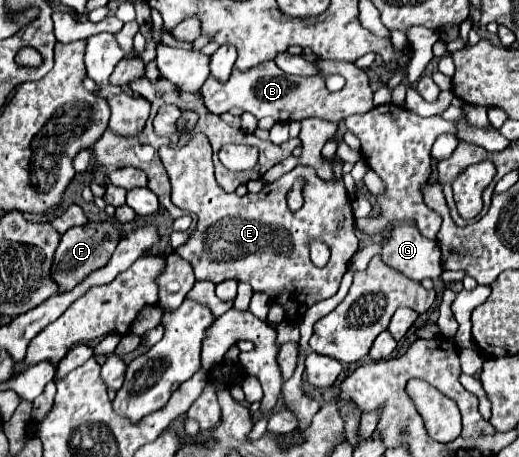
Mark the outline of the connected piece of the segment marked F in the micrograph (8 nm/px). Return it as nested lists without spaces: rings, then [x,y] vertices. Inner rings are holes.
[[[110,221],[86,223],[86,225],[68,229],[60,239],[60,245],[52,263],[52,279],[58,283],[60,293],[72,291],[78,283],[82,283],[82,279],[86,279],[90,273],[104,267],[110,261],[120,239],[122,239],[122,231],[116,229]]]

